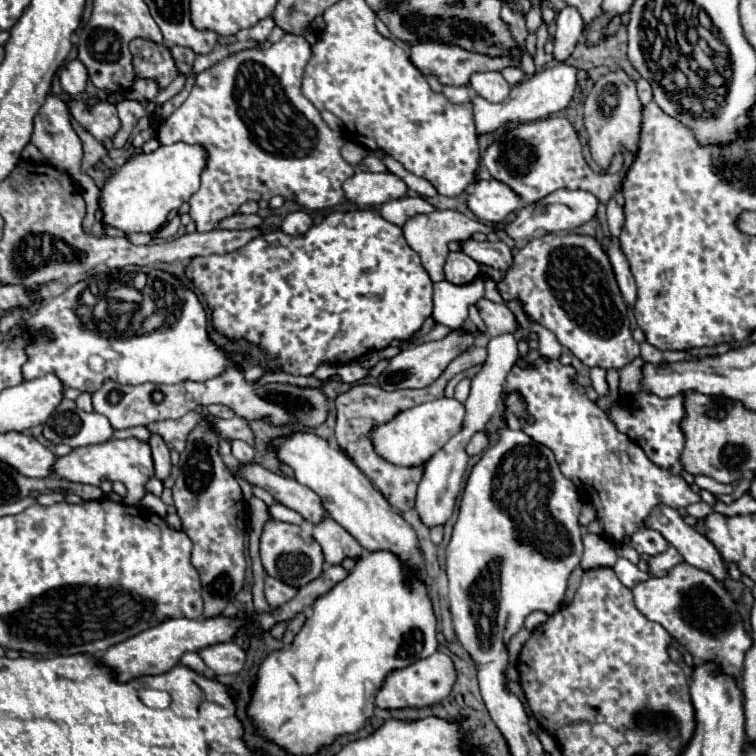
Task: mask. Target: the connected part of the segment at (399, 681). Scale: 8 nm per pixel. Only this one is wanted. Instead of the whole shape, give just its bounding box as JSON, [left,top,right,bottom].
[376,651,456,709]

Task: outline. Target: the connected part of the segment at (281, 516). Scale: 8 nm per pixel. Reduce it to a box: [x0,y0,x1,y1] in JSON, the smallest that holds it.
[270,503,304,525]

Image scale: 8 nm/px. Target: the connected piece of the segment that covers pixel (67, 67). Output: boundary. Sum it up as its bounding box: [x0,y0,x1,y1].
[60,59,88,95]

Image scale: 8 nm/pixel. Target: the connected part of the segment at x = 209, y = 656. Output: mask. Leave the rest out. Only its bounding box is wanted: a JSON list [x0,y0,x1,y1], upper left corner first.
[198,643,244,675]

